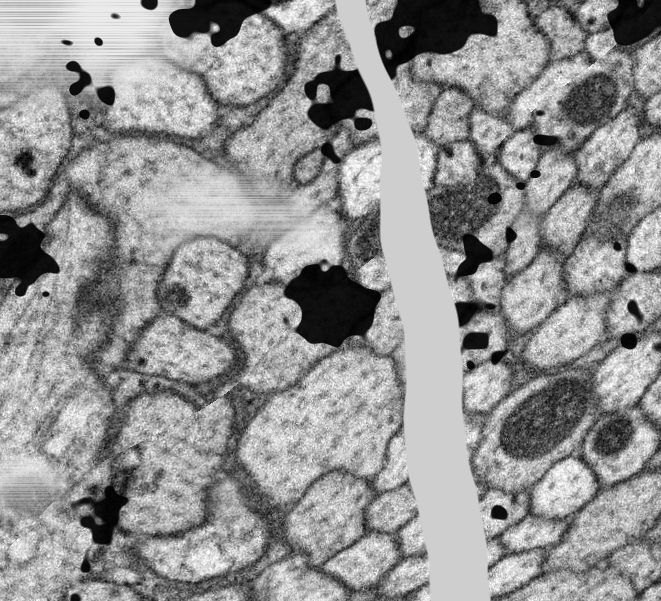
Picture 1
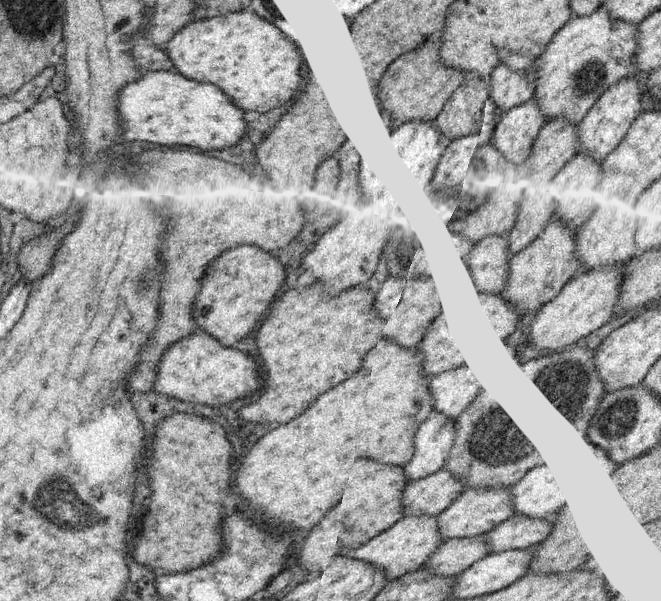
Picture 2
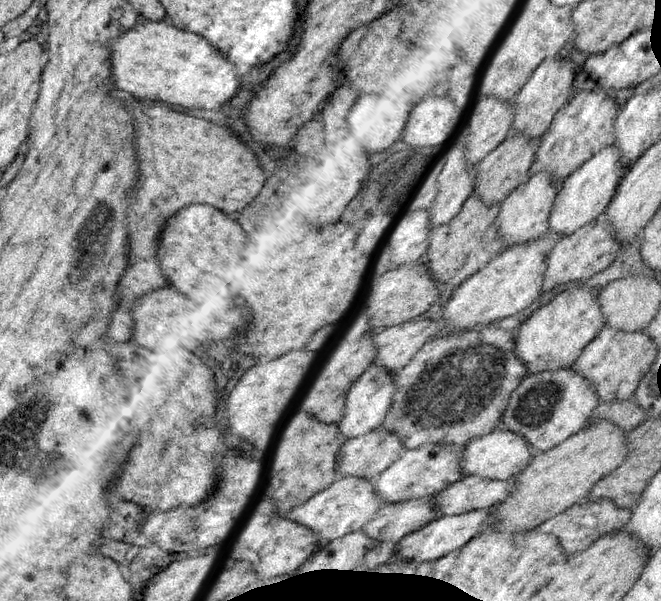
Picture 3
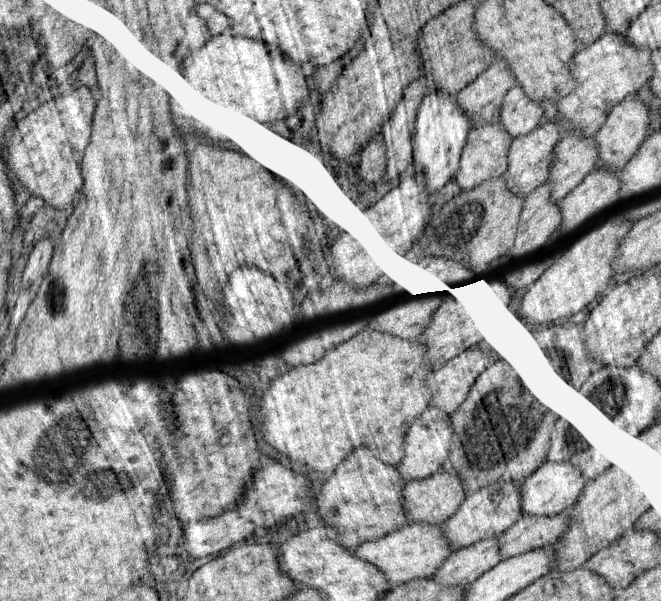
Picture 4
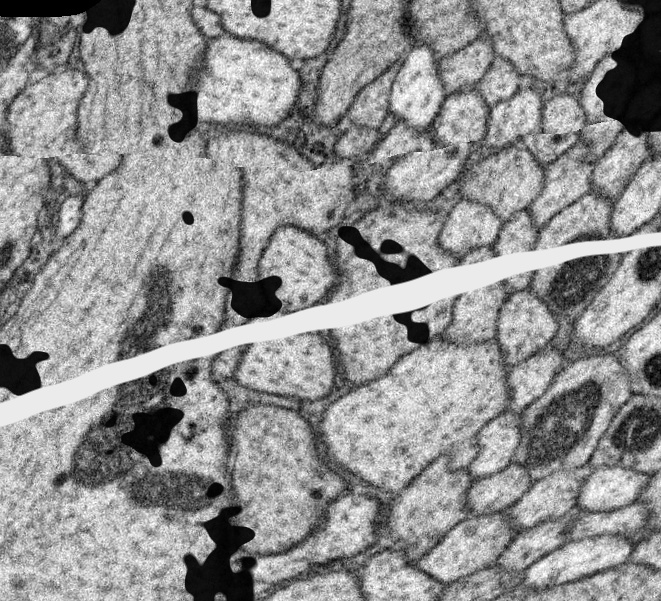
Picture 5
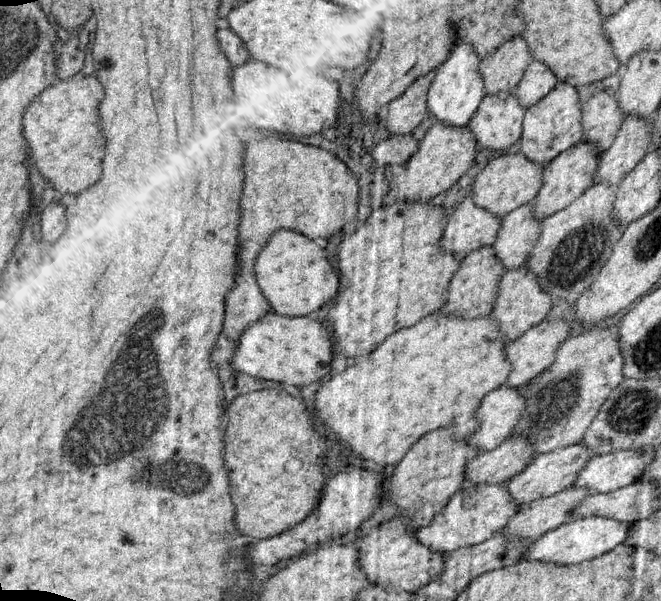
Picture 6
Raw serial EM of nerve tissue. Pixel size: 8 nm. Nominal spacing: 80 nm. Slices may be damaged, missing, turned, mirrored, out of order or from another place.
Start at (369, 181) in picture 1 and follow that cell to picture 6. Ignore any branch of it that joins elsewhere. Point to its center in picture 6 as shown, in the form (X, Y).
(458, 89)

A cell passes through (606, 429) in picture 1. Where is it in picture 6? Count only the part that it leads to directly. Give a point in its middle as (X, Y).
(641, 414)

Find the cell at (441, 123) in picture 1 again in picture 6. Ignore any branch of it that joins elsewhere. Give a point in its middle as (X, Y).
(501, 70)

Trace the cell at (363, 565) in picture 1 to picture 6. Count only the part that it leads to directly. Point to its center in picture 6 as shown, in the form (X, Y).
(477, 512)

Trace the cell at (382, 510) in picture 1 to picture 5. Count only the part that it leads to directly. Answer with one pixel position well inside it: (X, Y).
(497, 492)

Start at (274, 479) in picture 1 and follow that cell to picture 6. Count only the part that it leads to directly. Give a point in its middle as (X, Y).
(431, 376)

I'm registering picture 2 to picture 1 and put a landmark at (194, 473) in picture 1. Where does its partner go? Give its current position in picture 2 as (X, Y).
(190, 508)

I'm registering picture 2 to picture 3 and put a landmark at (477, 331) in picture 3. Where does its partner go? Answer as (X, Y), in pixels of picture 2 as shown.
(568, 345)

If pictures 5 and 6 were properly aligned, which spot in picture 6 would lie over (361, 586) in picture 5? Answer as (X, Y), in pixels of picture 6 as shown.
(346, 563)

